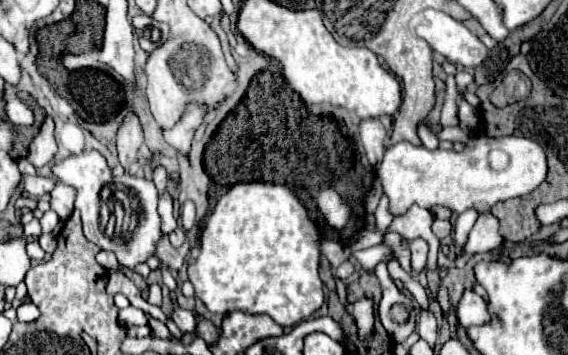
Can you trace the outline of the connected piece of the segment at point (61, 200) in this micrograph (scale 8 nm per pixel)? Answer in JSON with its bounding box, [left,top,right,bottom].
[50,183,76,219]

